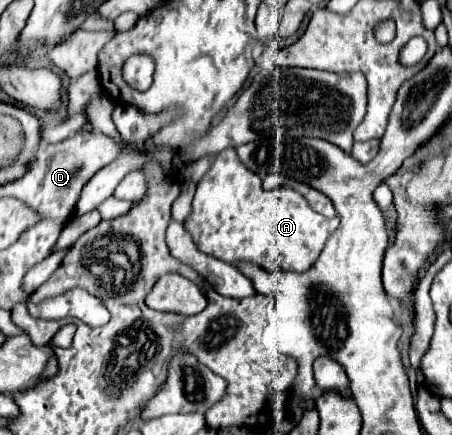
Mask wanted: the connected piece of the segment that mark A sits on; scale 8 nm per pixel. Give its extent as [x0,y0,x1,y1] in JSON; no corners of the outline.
[184,149,338,271]

